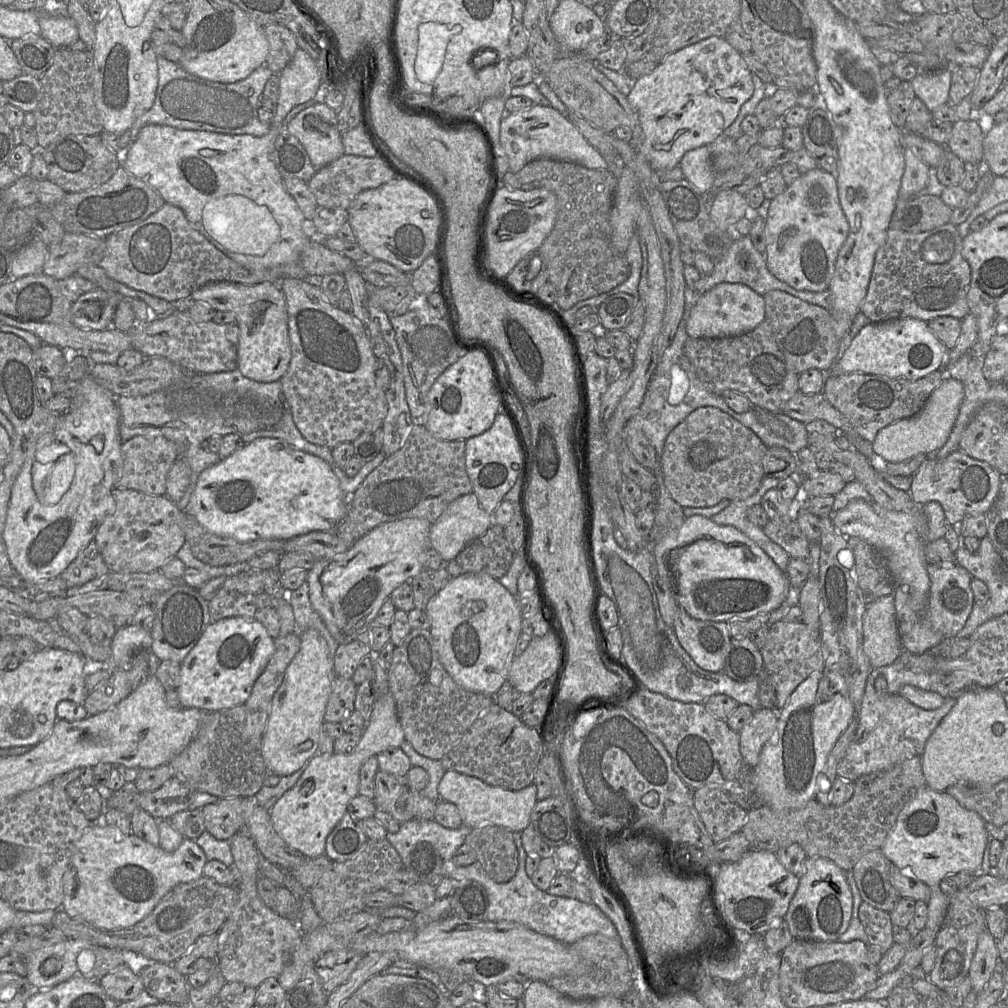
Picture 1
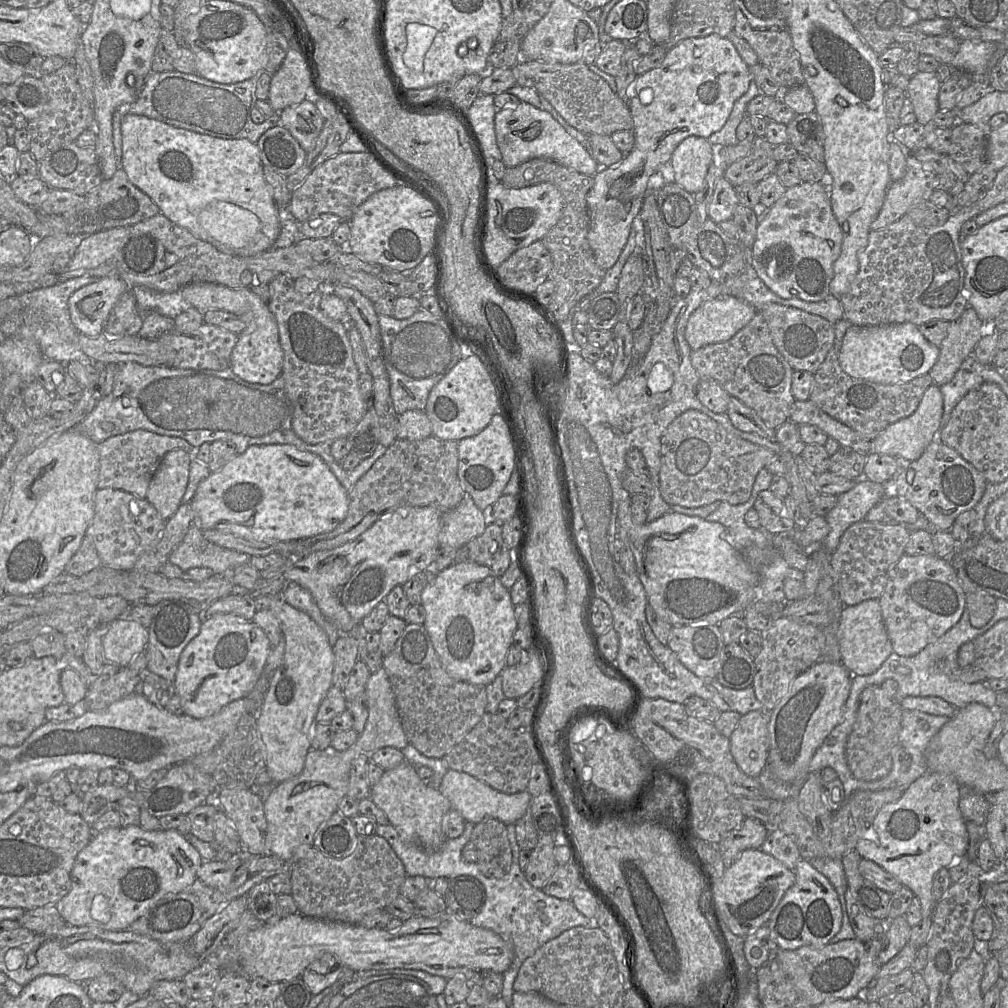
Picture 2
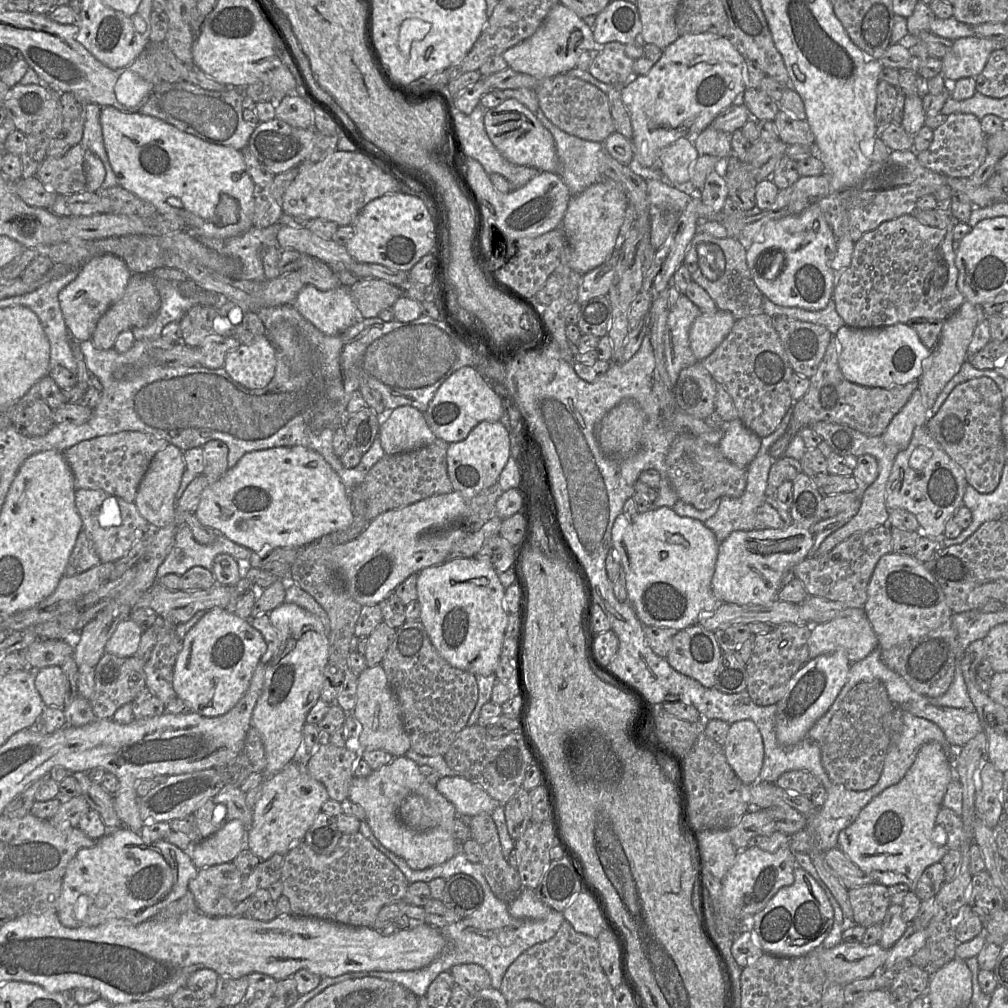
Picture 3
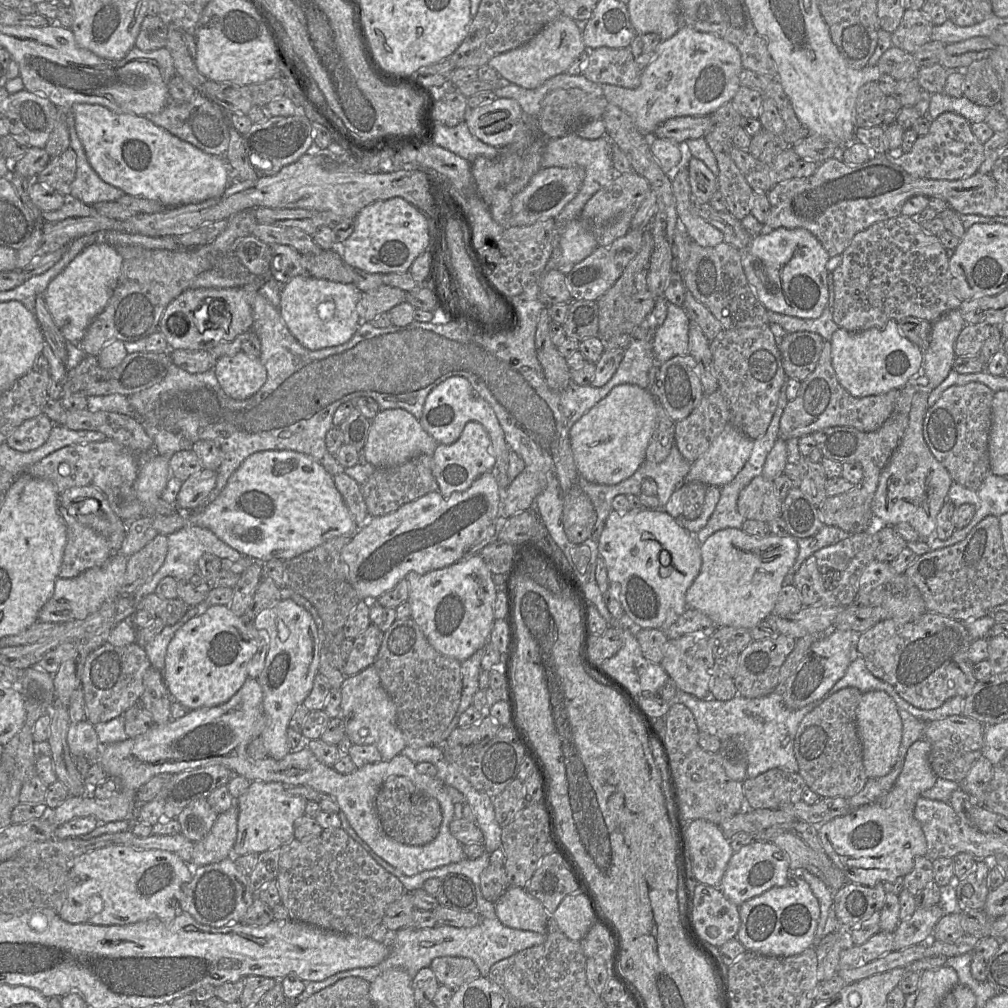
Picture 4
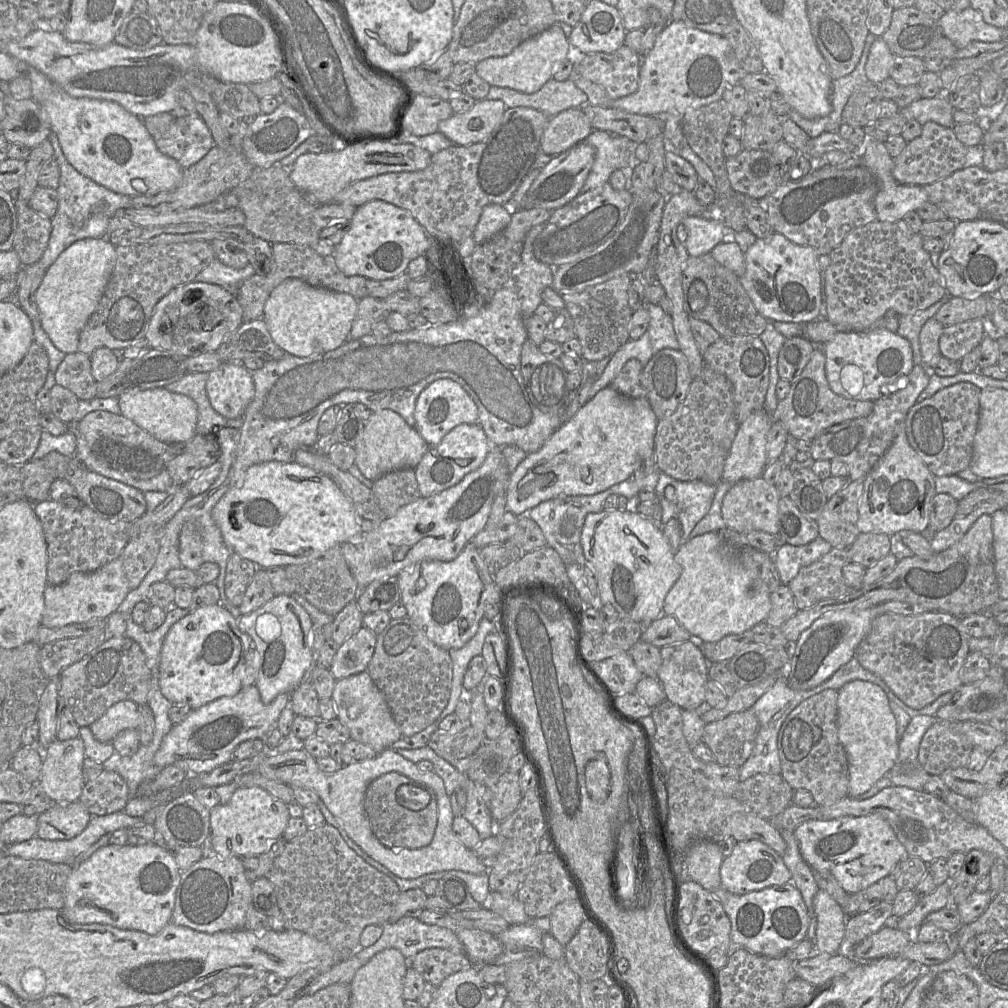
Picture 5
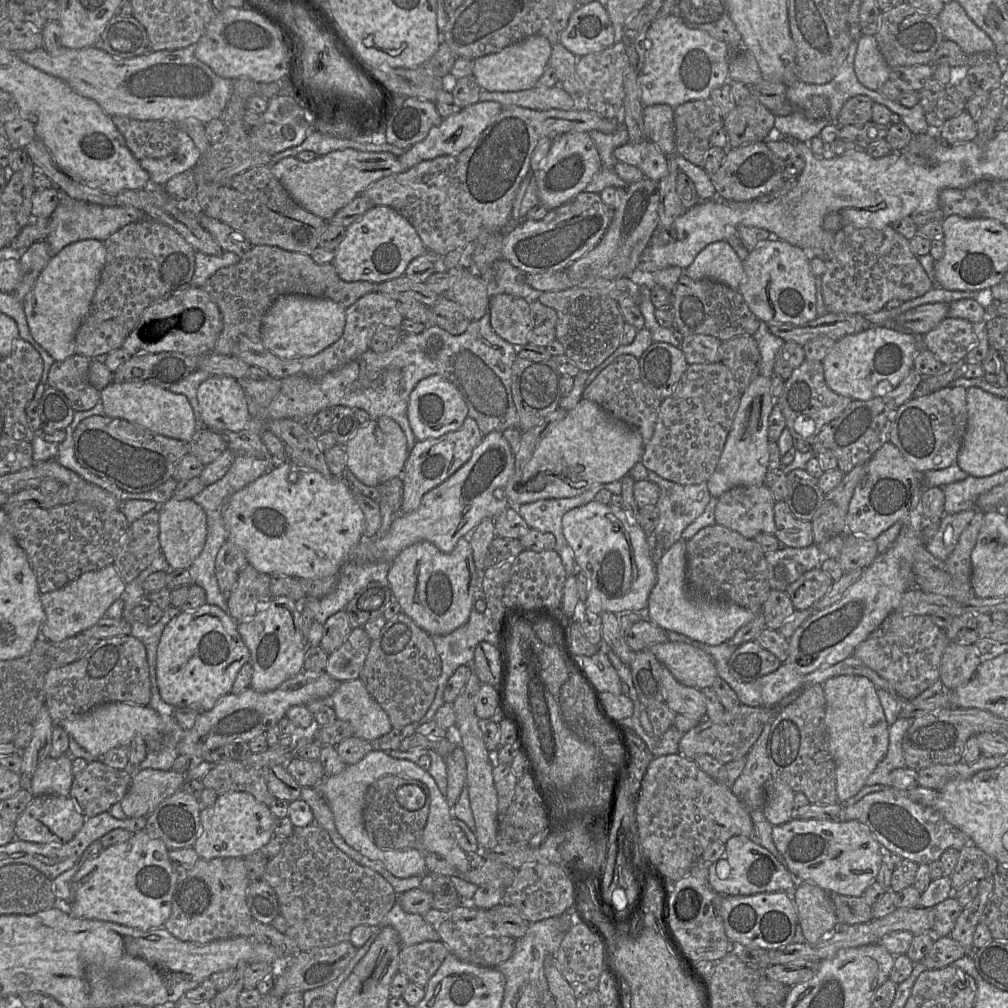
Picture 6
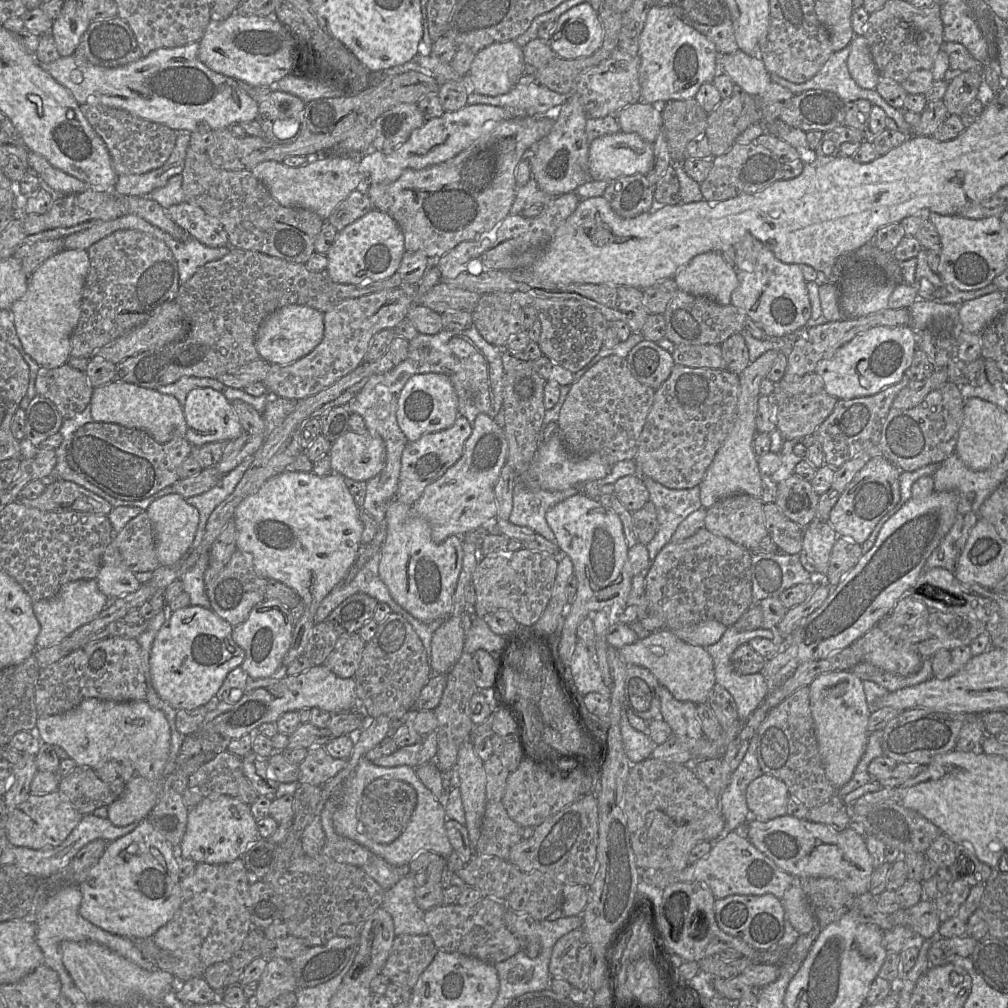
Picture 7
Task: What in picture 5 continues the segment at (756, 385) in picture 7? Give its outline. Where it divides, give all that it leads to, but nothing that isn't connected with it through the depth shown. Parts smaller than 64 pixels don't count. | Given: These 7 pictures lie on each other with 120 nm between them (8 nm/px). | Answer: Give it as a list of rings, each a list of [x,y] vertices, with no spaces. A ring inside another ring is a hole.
[[[761,409],[739,424],[725,459],[721,481],[735,484],[762,476],[767,465],[767,435],[773,421]]]

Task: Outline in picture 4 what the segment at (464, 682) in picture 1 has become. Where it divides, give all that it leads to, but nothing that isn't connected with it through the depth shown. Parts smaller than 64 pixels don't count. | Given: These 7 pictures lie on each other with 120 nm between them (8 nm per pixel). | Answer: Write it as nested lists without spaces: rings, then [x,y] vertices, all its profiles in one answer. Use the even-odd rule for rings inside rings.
[[[475,554],[441,569],[425,574],[410,572],[406,576],[411,618],[429,643],[444,656],[463,662],[489,642],[498,593],[492,575],[483,557]]]

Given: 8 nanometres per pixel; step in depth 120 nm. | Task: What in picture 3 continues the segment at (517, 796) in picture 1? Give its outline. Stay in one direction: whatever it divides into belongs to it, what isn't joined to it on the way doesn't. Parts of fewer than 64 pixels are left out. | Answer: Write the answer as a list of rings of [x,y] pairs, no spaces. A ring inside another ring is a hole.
[[[462,776],[440,778],[435,788],[448,799],[458,814],[475,816],[480,813],[492,813],[504,805],[492,798],[479,784]]]

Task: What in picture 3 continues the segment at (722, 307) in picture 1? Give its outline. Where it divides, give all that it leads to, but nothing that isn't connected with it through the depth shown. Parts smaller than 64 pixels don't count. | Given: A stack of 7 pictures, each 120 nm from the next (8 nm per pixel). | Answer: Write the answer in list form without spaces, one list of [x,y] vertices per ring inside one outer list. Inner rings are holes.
[[[728,311],[703,313],[694,320],[689,331],[691,350],[698,361],[710,355],[731,331],[736,319]]]

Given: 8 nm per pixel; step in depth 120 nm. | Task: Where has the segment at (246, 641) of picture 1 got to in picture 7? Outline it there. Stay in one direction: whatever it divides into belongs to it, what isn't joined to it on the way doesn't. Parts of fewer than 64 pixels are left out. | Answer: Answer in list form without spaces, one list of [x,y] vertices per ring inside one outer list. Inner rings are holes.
[[[190,605],[171,612],[150,653],[151,677],[158,695],[176,710],[192,710],[214,702],[228,673],[245,659],[245,651],[233,639],[233,628],[211,608]]]

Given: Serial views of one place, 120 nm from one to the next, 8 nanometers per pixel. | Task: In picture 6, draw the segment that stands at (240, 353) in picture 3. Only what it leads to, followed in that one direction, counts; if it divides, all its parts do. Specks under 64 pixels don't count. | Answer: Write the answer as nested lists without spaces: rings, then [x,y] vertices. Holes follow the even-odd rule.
[[[210,376],[197,390],[202,423],[215,432],[250,428],[247,396],[240,382],[228,376]]]

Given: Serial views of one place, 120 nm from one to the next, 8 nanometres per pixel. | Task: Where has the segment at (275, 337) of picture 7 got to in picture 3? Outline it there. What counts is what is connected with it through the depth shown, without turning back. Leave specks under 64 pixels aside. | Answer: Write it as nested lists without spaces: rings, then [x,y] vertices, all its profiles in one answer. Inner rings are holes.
[[[305,285],[293,306],[325,335],[336,335],[360,318],[349,287],[343,285],[326,291]]]

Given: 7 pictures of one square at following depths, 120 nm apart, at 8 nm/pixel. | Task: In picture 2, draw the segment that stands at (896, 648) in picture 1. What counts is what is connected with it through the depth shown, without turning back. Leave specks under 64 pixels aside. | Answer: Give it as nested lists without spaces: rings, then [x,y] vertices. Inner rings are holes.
[[[870,599],[857,605],[845,606],[838,621],[837,637],[841,652],[840,663],[852,675],[870,675],[874,673],[893,652],[883,622],[879,599]]]

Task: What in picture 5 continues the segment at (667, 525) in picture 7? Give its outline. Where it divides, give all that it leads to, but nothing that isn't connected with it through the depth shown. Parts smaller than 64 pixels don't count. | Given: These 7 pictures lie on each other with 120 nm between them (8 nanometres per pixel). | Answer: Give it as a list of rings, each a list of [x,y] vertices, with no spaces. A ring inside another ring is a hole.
[[[660,473],[655,488],[657,502],[662,507],[662,525],[670,519],[677,519],[681,526],[681,539],[689,539],[696,524],[709,511],[716,486],[703,480],[679,481],[664,473]],[[667,486],[674,488],[674,500],[664,497]]]

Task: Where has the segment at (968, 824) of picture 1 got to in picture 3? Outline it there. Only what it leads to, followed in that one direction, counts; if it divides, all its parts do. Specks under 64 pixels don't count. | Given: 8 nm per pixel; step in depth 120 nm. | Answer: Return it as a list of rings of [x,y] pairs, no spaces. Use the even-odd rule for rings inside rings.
[[[937,742],[925,743],[903,779],[873,798],[861,810],[857,819],[839,833],[838,848],[875,883],[886,887],[906,884],[910,891],[914,892],[923,871],[934,863],[940,863],[950,850],[947,846],[947,832],[936,824],[936,817],[943,807],[942,802],[948,784],[952,780],[951,775],[952,766],[942,745]]]

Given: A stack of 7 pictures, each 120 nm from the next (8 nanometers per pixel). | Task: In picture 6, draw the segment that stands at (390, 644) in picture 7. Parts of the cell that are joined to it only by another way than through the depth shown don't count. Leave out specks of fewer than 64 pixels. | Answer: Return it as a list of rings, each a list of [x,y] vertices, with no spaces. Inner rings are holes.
[[[400,612],[386,622],[371,647],[359,679],[373,699],[387,713],[393,728],[403,728],[419,721],[433,703],[442,662],[429,634]]]

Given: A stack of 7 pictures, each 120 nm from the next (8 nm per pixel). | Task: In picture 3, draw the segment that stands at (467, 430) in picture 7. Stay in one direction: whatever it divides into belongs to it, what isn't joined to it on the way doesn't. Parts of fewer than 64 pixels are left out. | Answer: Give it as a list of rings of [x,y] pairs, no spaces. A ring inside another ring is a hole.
[[[482,421],[475,426],[467,438],[449,443],[447,450],[447,473],[453,489],[464,498],[472,499],[497,484],[510,451],[510,432],[501,421]]]

